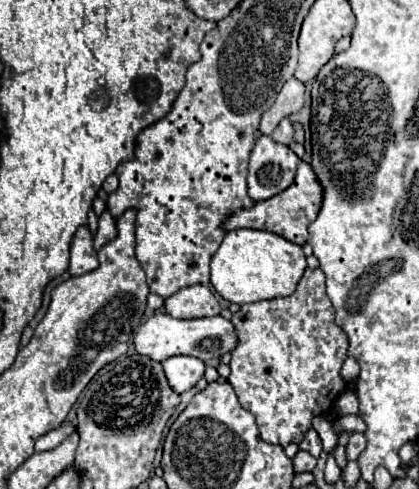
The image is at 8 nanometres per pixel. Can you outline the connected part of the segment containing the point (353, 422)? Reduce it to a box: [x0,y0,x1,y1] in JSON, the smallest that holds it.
[332,415,366,433]

